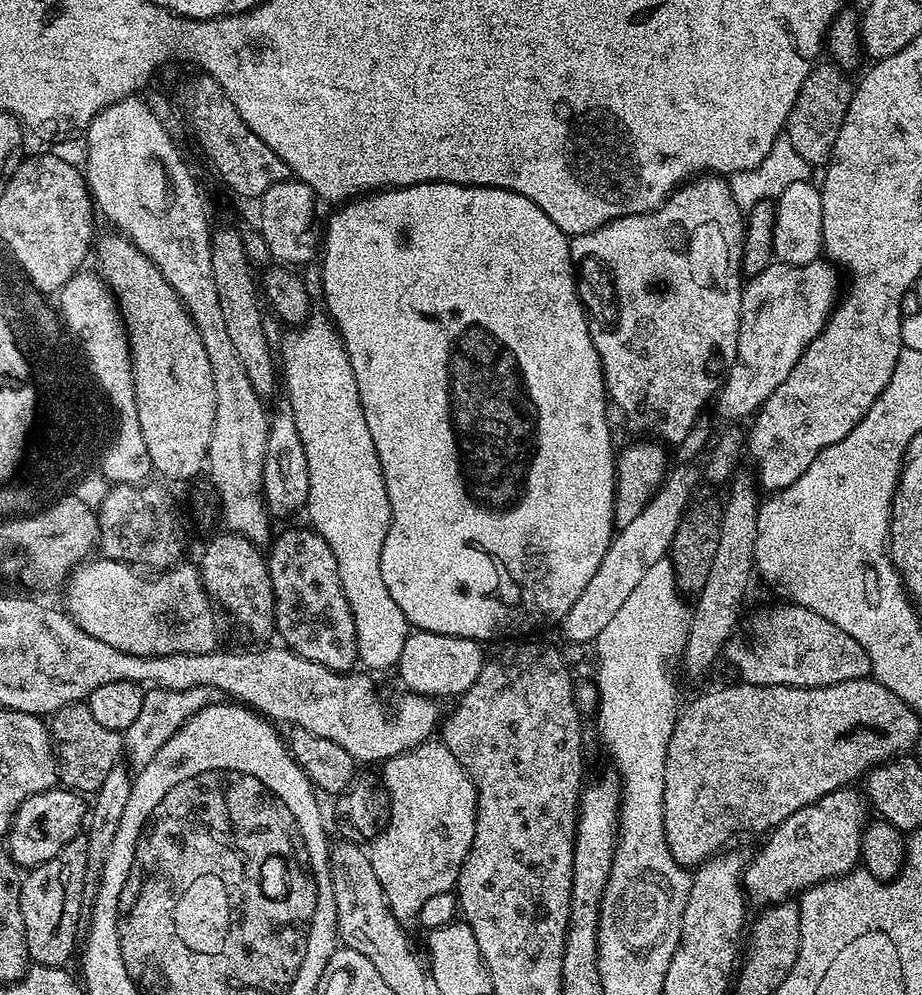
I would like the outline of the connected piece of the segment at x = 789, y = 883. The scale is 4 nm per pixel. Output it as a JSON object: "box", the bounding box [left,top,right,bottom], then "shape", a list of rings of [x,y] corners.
{"box":[742,786,866,904],"shape":[[[845,786],[818,798],[818,802],[810,806],[802,806],[802,810],[790,814],[790,818],[771,829],[760,853],[744,866],[742,883],[747,903],[782,904],[816,884],[851,872],[862,860],[860,839],[866,823],[864,808],[865,797],[855,787]]]}

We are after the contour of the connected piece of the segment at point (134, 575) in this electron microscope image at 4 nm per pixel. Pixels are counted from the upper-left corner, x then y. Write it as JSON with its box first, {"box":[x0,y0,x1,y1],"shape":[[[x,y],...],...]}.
{"box":[63,558,221,656],"shape":[[[105,558],[89,559],[76,565],[63,585],[65,604],[63,607],[72,617],[72,621],[82,630],[86,630],[86,634],[90,634],[90,638],[98,638],[106,642],[106,646],[114,646],[114,650],[122,650],[126,654],[135,656],[169,656],[187,652],[206,654],[221,647],[220,624],[216,621],[218,608],[205,590],[200,569],[195,563],[173,564],[164,571],[157,571],[153,575],[153,580],[143,574],[145,574],[143,571],[122,561]]]}

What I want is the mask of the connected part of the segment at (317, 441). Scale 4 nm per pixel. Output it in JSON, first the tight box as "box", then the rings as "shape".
{"box":[278,311,410,673],"shape":[[[313,311],[295,330],[283,333],[278,349],[282,388],[288,391],[286,404],[297,424],[309,467],[307,523],[333,551],[342,593],[353,614],[359,663],[376,673],[399,665],[410,625],[382,582],[382,542],[386,542],[392,521],[382,462],[374,450],[370,426],[366,426],[354,366],[350,366],[336,325],[320,312]]]}

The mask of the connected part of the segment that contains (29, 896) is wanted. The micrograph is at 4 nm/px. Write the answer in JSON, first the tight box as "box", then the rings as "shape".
{"box":[21,850,86,968],"shape":[[[65,850],[31,869],[21,879],[22,926],[26,928],[28,959],[33,965],[63,968],[76,948],[76,931],[81,931],[80,907],[84,904],[86,860],[73,850]]]}

